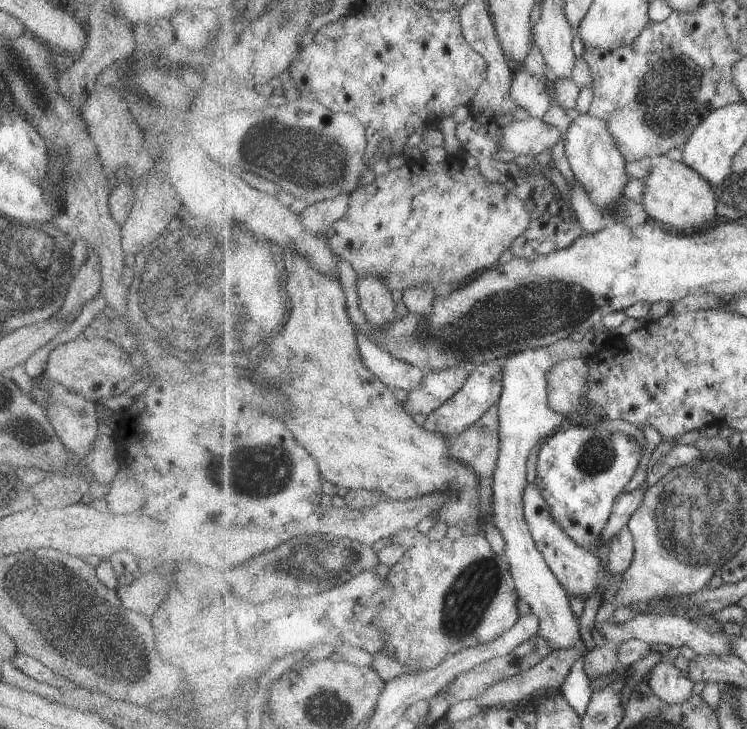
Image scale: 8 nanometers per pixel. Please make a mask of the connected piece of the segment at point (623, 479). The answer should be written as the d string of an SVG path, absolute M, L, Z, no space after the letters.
M570 425L566 430L556 431L546 439L538 452L537 475L535 484L541 489L548 502L554 521L562 526L562 529L588 551L600 554L602 551L600 540L605 525L612 517L616 504L616 498L625 490L625 486L635 476L635 470L641 462L642 446L631 442L629 435L607 432L607 430L579 428Z

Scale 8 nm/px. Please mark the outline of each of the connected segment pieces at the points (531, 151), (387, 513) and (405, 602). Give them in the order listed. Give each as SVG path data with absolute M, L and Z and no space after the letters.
M535 117L513 121L501 130L500 148L513 152L515 156L528 154L536 157L543 151L553 148L561 140L561 130L557 126Z
M433 493L432 495L425 495L420 499L409 500L393 500L387 498L384 502L381 502L372 507L363 507L362 509L355 509L348 504L343 507L335 507L333 505L323 505L323 498L321 498L321 504L318 509L311 512L307 516L307 530L313 532L326 533L337 537L345 537L354 541L359 541L371 546L375 544L377 540L381 538L391 538L392 535L405 529L415 529L417 524L438 512L438 510L444 505L444 502L448 499L447 493Z
M483 533L477 535L464 534L461 538L455 540L450 540L447 537L443 537L441 540L433 540L429 537L429 534L427 534L417 542L415 546L407 549L403 560L391 567L386 579L394 589L394 594L391 595L388 602L380 608L381 611L379 611L376 616L376 624L386 632L386 650L391 652L395 660L408 666L413 671L433 670L437 668L447 656L454 655L462 649L490 643L498 639L502 634L510 631L516 625L516 622L520 620L519 610L517 610L517 602L519 602L520 594L518 593L517 585L512 575L512 566L505 556L499 555L493 550L491 542L485 538Z

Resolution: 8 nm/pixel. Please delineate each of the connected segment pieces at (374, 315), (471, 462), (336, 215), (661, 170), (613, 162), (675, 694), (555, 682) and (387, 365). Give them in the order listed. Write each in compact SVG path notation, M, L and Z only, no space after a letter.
M377 275L360 277L358 281L360 305L372 327L384 327L397 320L392 290Z
M477 424L452 441L448 455L470 466L480 480L491 479L500 457L500 432Z
M341 193L335 198L309 204L299 215L303 226L315 234L333 230L339 220L345 218L351 193Z
M667 155L652 159L650 173L644 178L642 203L655 223L673 226L685 234L705 230L705 224L713 222L717 212L717 195L713 184L700 172L684 162L677 162Z
M589 113L579 114L568 126L564 140L566 158L575 179L589 191L592 201L604 214L608 214L611 207L620 206L623 188L632 178L627 170L628 160L612 135L609 122Z
M667 656L661 658L649 672L648 683L652 686L654 693L670 705L685 704L694 694L692 678L686 671L679 670L673 659Z
M583 642L576 643L574 648L553 651L548 657L543 659L543 662L536 664L533 668L524 670L514 677L502 680L492 687L489 687L482 695L479 695L477 704L482 704L485 707L508 706L513 704L525 704L529 700L533 700L543 693L557 692L563 686L566 678L569 676L574 662L585 654Z
M356 326L357 340L365 366L391 389L402 388L407 392L421 386L427 372L422 368L393 358L393 355L374 343L367 332Z

